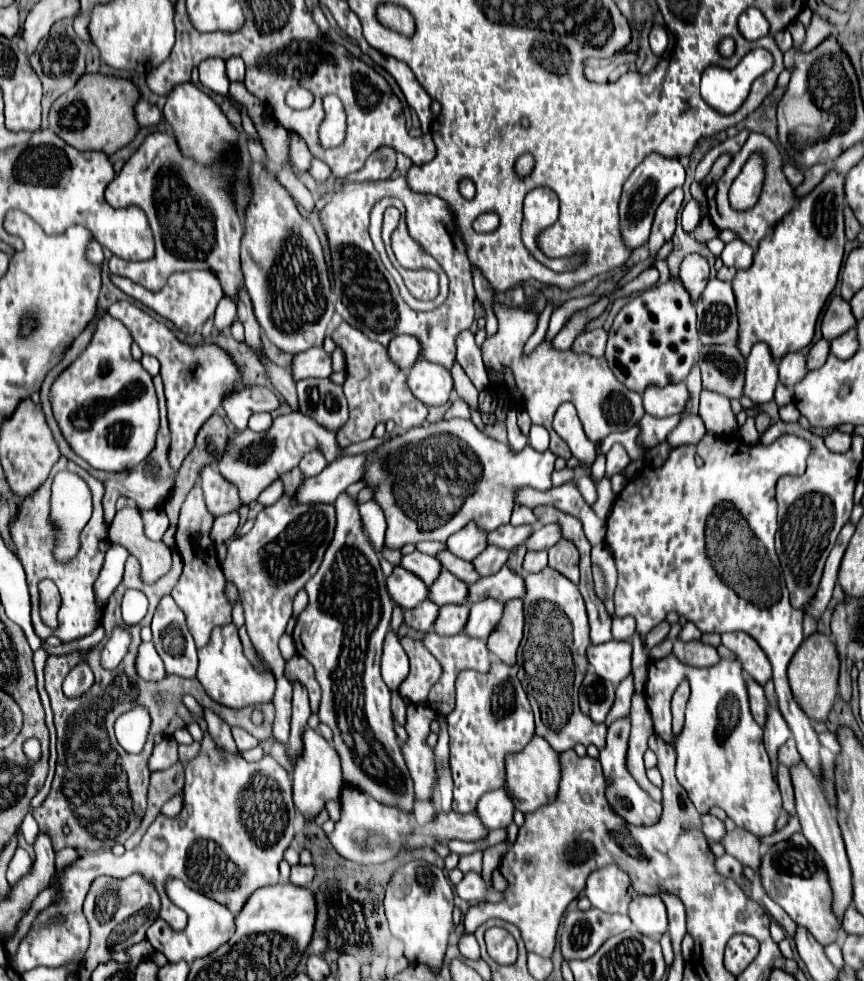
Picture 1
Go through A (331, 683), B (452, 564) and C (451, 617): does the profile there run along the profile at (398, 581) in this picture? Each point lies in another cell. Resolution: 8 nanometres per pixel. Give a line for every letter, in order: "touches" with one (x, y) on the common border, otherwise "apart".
A: touches (388, 593)
B: apart
C: apart

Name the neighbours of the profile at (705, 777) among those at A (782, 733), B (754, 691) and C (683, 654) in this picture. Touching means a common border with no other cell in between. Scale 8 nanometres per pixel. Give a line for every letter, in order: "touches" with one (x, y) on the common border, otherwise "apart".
A: touches (766, 751)
B: touches (748, 704)
C: touches (694, 666)

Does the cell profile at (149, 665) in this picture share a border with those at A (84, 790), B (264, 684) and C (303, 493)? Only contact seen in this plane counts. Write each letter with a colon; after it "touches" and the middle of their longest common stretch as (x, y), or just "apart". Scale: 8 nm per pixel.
A: touches (138, 675)
B: apart
C: apart

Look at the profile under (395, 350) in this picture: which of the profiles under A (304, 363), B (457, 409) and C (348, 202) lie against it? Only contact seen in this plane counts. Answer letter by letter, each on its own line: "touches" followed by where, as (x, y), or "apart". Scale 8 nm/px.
A: apart
B: apart
C: touches (409, 335)

